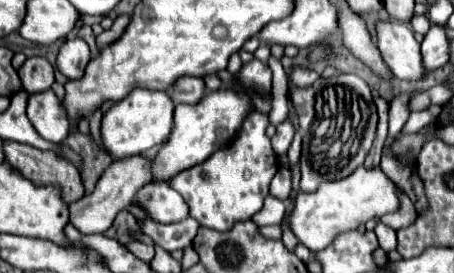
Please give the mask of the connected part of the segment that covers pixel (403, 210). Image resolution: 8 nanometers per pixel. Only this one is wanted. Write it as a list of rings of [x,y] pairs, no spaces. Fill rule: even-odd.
[[[400,192],[400,200],[402,200],[402,204],[400,204],[398,212],[386,214],[380,218],[380,222],[390,226],[392,230],[400,230],[404,226],[410,226],[416,220],[416,210],[414,210],[414,204],[410,202],[410,198],[404,192]]]

